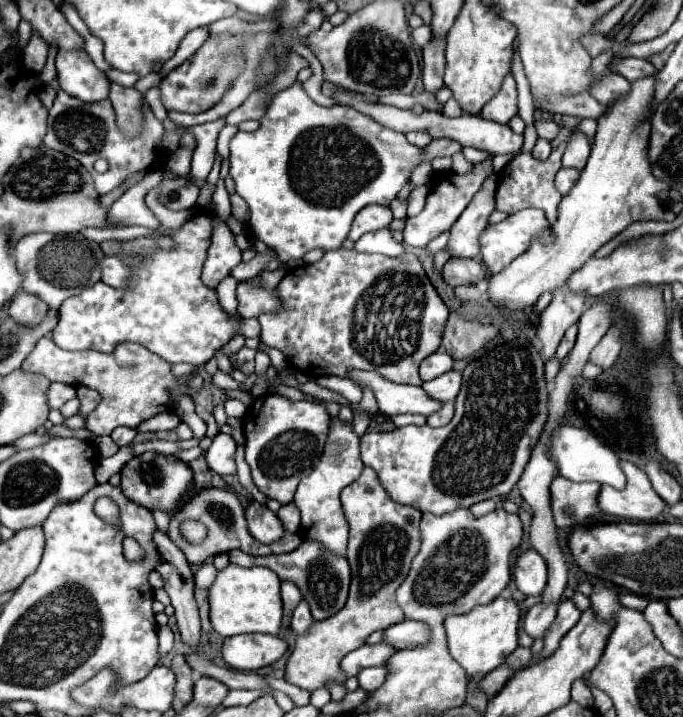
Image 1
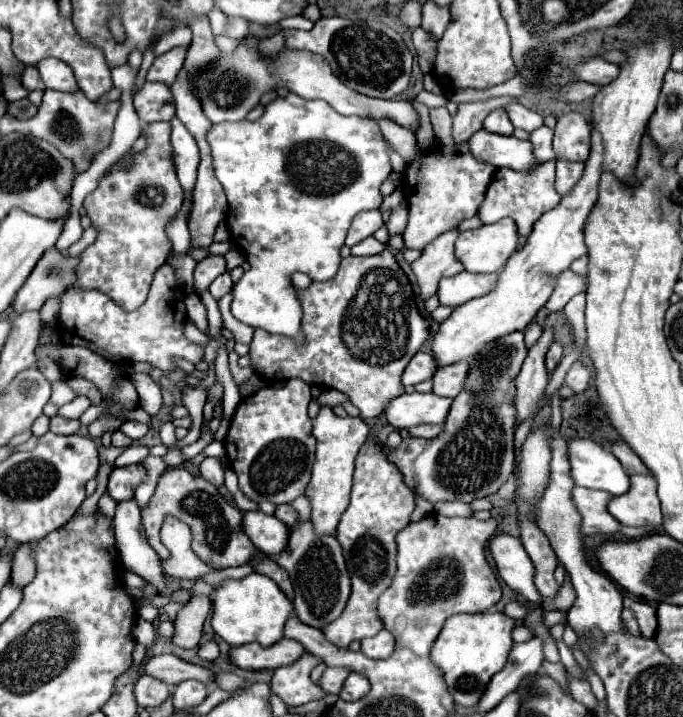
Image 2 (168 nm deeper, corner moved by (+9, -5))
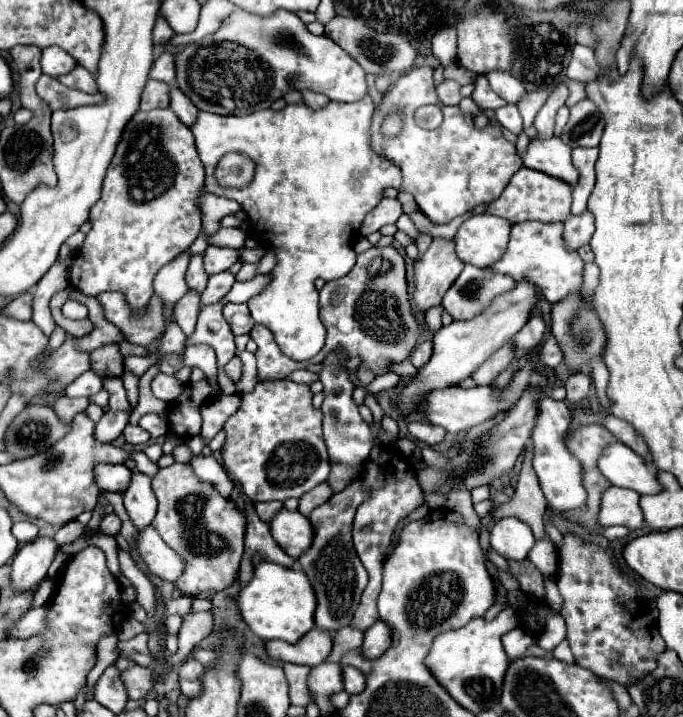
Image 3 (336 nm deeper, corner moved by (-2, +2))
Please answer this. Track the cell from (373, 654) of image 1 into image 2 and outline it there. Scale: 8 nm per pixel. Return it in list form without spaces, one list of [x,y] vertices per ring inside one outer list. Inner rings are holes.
[[[328,667],[328,669],[322,673],[318,685],[322,687],[324,693],[338,695],[340,689],[342,689],[342,685],[344,685],[344,679],[348,677],[348,673],[350,673],[350,671],[344,669],[344,667]]]

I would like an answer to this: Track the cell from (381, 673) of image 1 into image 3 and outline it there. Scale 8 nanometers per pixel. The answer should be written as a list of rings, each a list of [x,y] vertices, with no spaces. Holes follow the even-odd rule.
[[[343,666],[343,684],[345,692],[359,694],[365,690],[365,674],[353,666]]]

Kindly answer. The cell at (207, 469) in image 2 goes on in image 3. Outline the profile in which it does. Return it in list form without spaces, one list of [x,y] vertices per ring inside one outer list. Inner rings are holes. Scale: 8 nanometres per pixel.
[[[195,456],[191,460],[191,466],[193,466],[195,474],[201,480],[211,482],[221,492],[221,496],[229,498],[229,494],[233,490],[233,480],[229,478],[227,470],[223,468],[223,464],[217,458],[213,458],[213,456]]]

